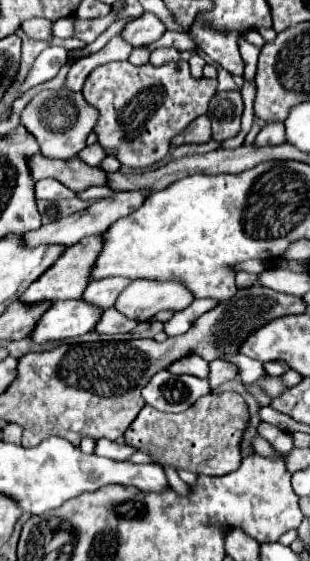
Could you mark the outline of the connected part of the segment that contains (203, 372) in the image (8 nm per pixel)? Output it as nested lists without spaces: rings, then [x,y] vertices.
[[[195,354],[179,358],[177,362],[167,366],[167,370],[173,374],[193,374],[193,376],[201,376],[201,378],[205,378],[209,374],[207,368],[209,368],[209,362],[201,360],[201,356],[195,356]]]

